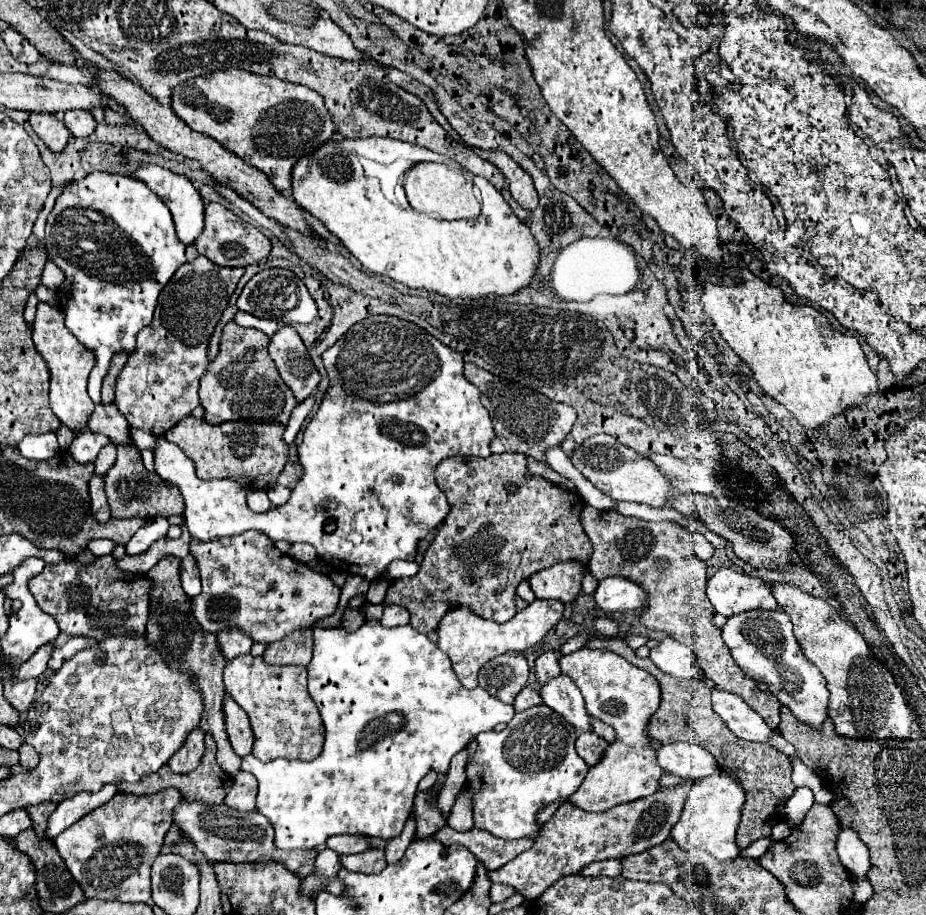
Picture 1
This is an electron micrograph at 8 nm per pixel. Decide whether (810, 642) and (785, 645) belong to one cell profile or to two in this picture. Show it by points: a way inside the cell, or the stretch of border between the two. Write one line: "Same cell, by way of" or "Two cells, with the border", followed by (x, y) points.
Two cells, with the border (780, 608), (791, 618), (793, 633), (797, 643), (801, 646), (803, 655), (821, 671), (826, 679), (826, 686), (830, 693), (828, 718)

